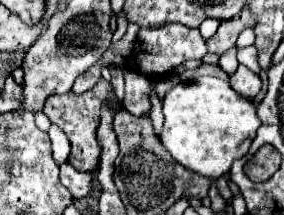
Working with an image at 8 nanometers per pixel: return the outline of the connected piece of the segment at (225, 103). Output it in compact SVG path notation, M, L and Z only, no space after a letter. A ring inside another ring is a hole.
M240 64L238 70L230 74L228 82L214 76L202 76L200 80L174 86L164 96L162 146L178 164L206 178L220 178L226 174L230 164L248 152L260 126L256 106L252 104L262 88L260 76Z

